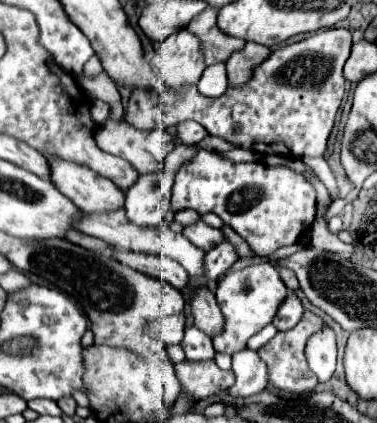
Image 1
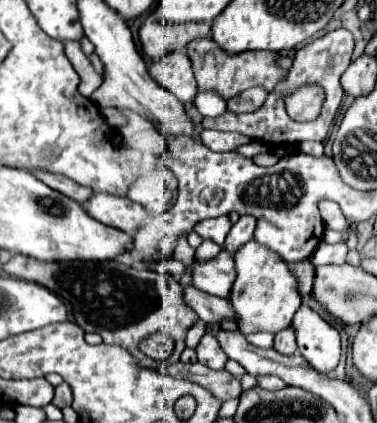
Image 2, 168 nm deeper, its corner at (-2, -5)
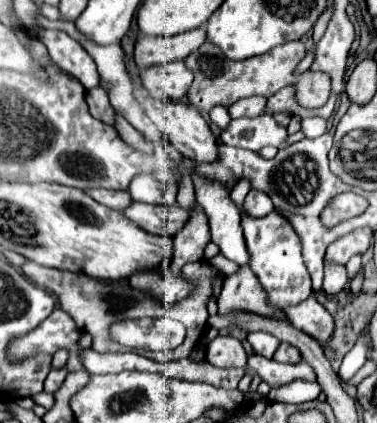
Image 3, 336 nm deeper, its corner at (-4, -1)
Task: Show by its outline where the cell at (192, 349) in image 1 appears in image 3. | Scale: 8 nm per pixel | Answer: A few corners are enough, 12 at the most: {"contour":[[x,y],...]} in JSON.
{"contour":[[217,335],[205,351],[215,367],[247,367],[239,339]]}

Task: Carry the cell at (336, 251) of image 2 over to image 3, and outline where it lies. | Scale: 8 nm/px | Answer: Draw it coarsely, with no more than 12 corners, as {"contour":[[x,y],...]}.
{"contour":[[325,263],[323,289],[339,293],[347,283],[345,265]]}

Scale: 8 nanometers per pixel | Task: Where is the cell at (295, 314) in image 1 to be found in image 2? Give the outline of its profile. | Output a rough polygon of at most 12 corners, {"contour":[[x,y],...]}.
{"contour":[[293,329],[275,333],[275,351],[293,355],[297,341]]}

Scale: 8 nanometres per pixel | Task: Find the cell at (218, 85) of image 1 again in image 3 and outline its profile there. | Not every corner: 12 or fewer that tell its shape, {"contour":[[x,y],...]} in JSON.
{"contour":[[215,105],[209,117],[219,129],[231,121],[223,105]]}

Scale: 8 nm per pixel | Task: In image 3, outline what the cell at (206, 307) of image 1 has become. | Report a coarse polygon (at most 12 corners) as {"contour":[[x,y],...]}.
{"contour":[[249,355],[249,369],[271,387],[301,379],[315,381],[307,363],[283,365]]}

